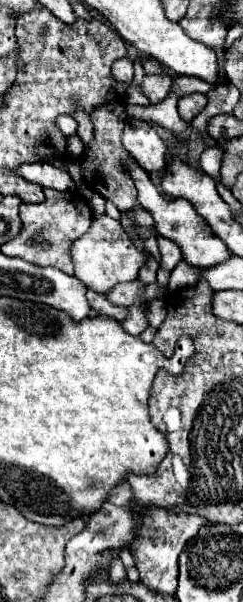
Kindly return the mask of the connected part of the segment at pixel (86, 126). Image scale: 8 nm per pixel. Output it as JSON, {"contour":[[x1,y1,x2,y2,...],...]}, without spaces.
{"contour":[[78,110,78,114,72,114,74,120,78,122,78,136,84,140,84,144,90,144,94,140,94,126,88,114,82,114,82,110]]}

